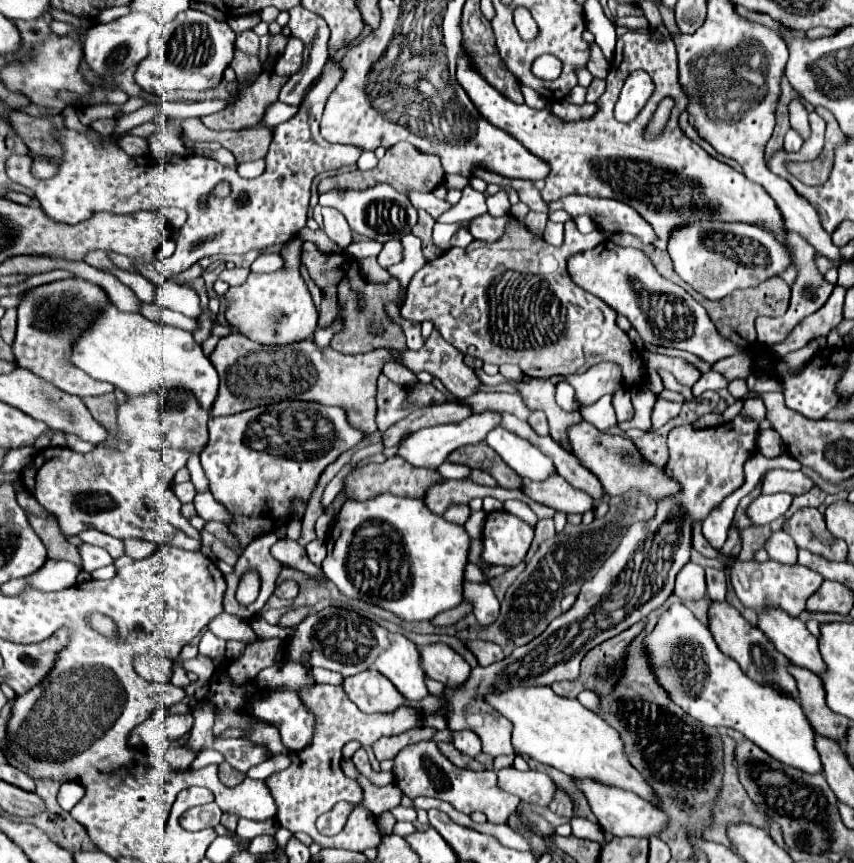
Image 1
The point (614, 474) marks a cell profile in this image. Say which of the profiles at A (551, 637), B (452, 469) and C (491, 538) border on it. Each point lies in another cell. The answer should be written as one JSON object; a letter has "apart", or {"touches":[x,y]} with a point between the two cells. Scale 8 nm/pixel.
{"A":{"touches":[674,479]},"B":"apart","C":"apart"}

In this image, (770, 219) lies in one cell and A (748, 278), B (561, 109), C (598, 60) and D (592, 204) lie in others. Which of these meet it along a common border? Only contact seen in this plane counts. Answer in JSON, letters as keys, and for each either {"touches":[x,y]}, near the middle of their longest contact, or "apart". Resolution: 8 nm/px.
{"A":{"touches":[728,222]},"B":{"touches":[576,118]},"C":{"touches":[608,70]},"D":{"touches":[612,199]}}

